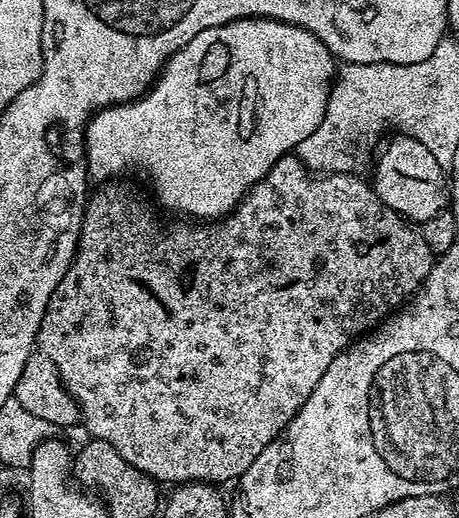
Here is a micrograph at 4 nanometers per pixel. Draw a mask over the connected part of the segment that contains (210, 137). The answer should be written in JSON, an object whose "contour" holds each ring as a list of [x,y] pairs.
{"contour":[[[238,17],[236,21],[228,21],[225,25],[213,25],[207,31],[199,31],[199,35],[195,35],[195,39],[187,43],[187,47],[180,49],[174,57],[165,62],[165,68],[158,73],[156,81],[142,97],[122,105],[110,105],[107,109],[99,109],[90,117],[89,124],[83,130],[88,176],[92,180],[94,177],[97,183],[105,183],[110,179],[117,179],[120,173],[138,169],[153,180],[153,193],[163,208],[174,209],[177,212],[174,214],[188,215],[193,219],[223,218],[233,212],[233,208],[242,201],[255,182],[263,180],[267,171],[275,167],[280,157],[292,154],[297,145],[303,143],[303,139],[307,139],[307,135],[311,135],[315,127],[319,127],[327,111],[329,87],[334,76],[333,54],[317,36],[303,27],[286,21],[276,21],[270,17]]]}

